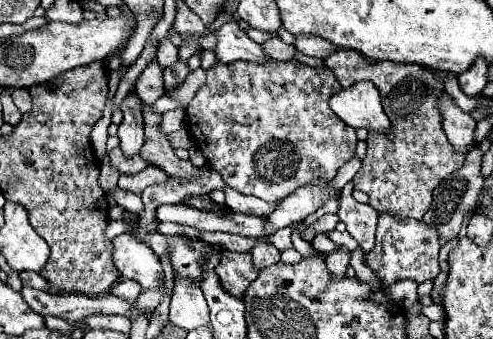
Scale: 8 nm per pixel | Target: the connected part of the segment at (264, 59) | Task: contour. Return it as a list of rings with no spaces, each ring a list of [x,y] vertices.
[[[237,21],[223,25],[217,31],[217,47],[215,55],[221,63],[233,63],[233,61],[251,61],[251,63],[269,63],[271,57],[265,55],[263,47],[247,37],[245,31],[239,29]]]

